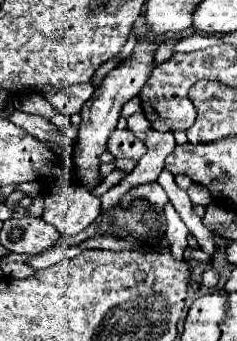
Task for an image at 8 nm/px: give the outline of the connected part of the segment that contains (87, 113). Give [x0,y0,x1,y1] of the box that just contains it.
[73,37,156,189]

